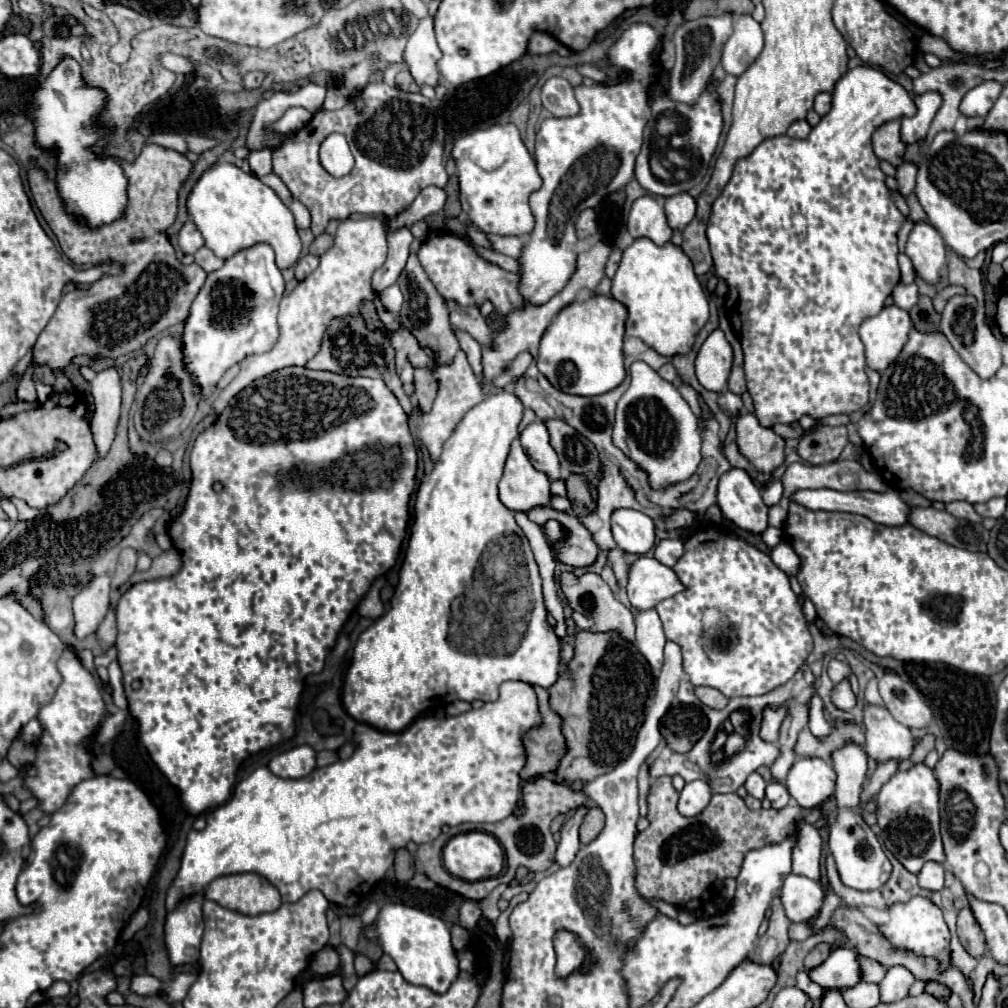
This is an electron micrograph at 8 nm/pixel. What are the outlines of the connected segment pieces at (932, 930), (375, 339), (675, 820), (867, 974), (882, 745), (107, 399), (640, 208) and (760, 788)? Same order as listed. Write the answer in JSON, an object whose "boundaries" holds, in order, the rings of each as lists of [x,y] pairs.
{"boundaries":[[[[914,897],[908,903],[892,905],[892,909],[888,909],[888,913],[892,915],[892,923],[880,925],[880,929],[894,947],[908,949],[908,951],[914,951],[914,955],[926,955],[926,957],[936,957],[940,951],[944,951],[948,947],[948,941],[950,941],[948,927],[942,919],[942,911],[936,905],[932,905],[930,899]]],[[[346,317],[346,319],[336,319],[330,323],[324,341],[322,341],[322,349],[318,351],[316,357],[312,357],[306,365],[308,369],[324,369],[324,371],[332,371],[332,373],[342,373],[342,375],[362,375],[362,377],[378,377],[386,383],[386,387],[398,397],[402,409],[410,415],[412,413],[412,401],[410,397],[402,391],[402,383],[394,371],[394,353],[390,347],[390,341],[376,331],[370,331],[364,325],[362,317]]],[[[670,777],[652,781],[648,795],[650,827],[638,833],[634,843],[638,867],[636,889],[646,899],[660,899],[686,911],[694,911],[700,903],[708,903],[710,895],[716,895],[726,879],[736,877],[750,849],[762,849],[764,845],[784,841],[792,831],[792,823],[804,819],[804,809],[792,805],[784,809],[752,811],[736,793],[712,795],[708,807],[690,819],[678,813],[676,801],[678,791],[672,787]]],[[[860,957],[860,965],[864,965],[864,981],[868,983],[880,983],[886,975],[886,969],[878,961],[872,961],[868,957]]],[[[868,705],[864,709],[866,753],[878,763],[906,761],[916,747],[908,727],[900,725],[886,707]]],[[[116,369],[100,371],[90,385],[92,385],[94,401],[96,401],[96,411],[92,419],[92,435],[96,445],[96,457],[102,459],[106,457],[114,441],[114,431],[120,417],[120,395],[122,395],[120,375]]],[[[650,195],[634,201],[628,217],[628,233],[634,239],[648,237],[656,245],[666,245],[672,239],[672,229],[666,221],[664,207]]],[[[752,773],[746,783],[744,783],[746,791],[752,795],[752,797],[758,797],[758,799],[764,799],[764,787],[766,787],[766,781],[758,775],[758,773]]]]}

